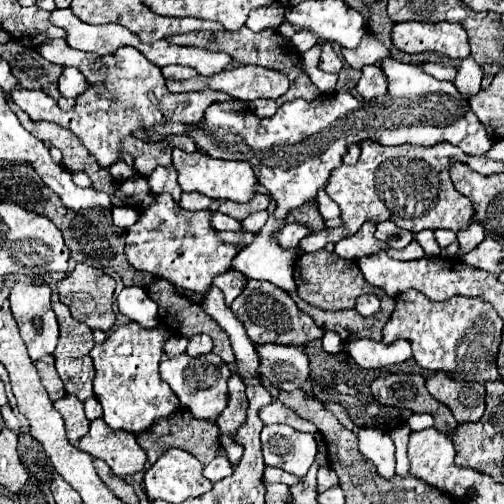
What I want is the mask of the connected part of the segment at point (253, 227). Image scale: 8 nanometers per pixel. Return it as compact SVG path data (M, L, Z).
M267 210L255 212L255 214L247 216L241 224L243 224L243 228L248 232L259 232L259 230L266 224L268 217L269 214Z

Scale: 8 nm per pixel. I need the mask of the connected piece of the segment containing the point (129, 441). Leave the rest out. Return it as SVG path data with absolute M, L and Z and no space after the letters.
M101 418L91 422L89 432L79 440L79 448L107 462L117 476L141 472L145 468L145 452L131 432L111 430Z

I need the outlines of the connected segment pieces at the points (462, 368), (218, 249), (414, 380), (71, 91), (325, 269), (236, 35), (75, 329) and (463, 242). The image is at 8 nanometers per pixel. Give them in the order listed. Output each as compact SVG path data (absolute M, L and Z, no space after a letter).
M407 290L395 298L395 310L383 328L383 344L409 340L413 358L421 368L443 370L455 380L479 382L497 380L497 348L501 344L501 316L483 298L453 296L443 302L431 302L415 290Z
M159 194L127 232L125 254L129 264L137 270L165 278L181 290L205 294L211 288L213 278L231 270L233 258L245 248L241 242L227 244L219 240L215 236L211 216L213 212L209 208L187 212L175 204L171 194Z
M381 374L373 380L371 392L379 404L431 414L439 432L453 432L459 426L451 416L451 410L427 392L425 376L421 374Z
M65 68L63 76L61 76L61 94L67 98L77 98L79 94L83 94L89 88L87 80L83 78L83 74L79 70L73 68Z
M325 248L313 252L313 254L303 254L295 260L295 284L297 284L297 294L323 310L347 310L355 308L355 300L363 294L376 294L379 298L385 295L380 288L371 286L359 266L353 260L341 260L335 252L327 252Z
M241 28L237 32L229 32L229 30L221 30L221 32L187 32L187 34L177 34L177 36L169 36L167 42L177 44L177 46L197 46L197 48L207 48L207 50L217 50L217 52L227 52L233 60L237 60L239 64L257 64L257 66L265 66L271 70L279 70L285 72L289 76L289 92L285 92L277 102L277 106L291 102L295 98L303 98L303 100L315 100L315 96L319 96L321 92L315 88L315 84L309 80L309 76L305 72L301 72L301 56L299 52L295 52L291 40L285 40L277 30L261 30L261 32L251 32L249 28Z
M55 302L55 304L53 304L53 310L55 310L55 314L57 314L59 332L61 332L61 334L59 334L59 344L57 344L55 352L53 352L53 356L55 356L55 368L57 368L57 372L59 372L59 378L61 378L63 384L65 384L65 392L77 396L77 398L83 402L83 400L87 400L87 398L93 396L93 384L91 384L91 382L93 382L93 378L95 378L93 360L91 360L91 356L89 356L91 348L95 346L93 336L91 336L91 328L89 328L87 324L83 324L83 322L75 322L75 320L71 318L71 314L69 314L69 308L67 308L65 304L61 304L61 302Z
M477 222L475 224L471 224L471 228L467 228L467 230L463 230L463 232L457 232L457 240L459 240L459 256L463 256L463 254L467 254L467 252L471 252L475 246L479 246L481 244L481 240L485 238L485 232L483 232L483 226L479 226Z

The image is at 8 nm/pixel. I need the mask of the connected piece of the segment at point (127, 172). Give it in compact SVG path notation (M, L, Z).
M117 160L109 170L111 170L111 176L113 176L117 182L127 180L127 178L131 178L131 176L135 176L135 174L137 174L137 170L135 170L133 166L125 164L123 160Z

